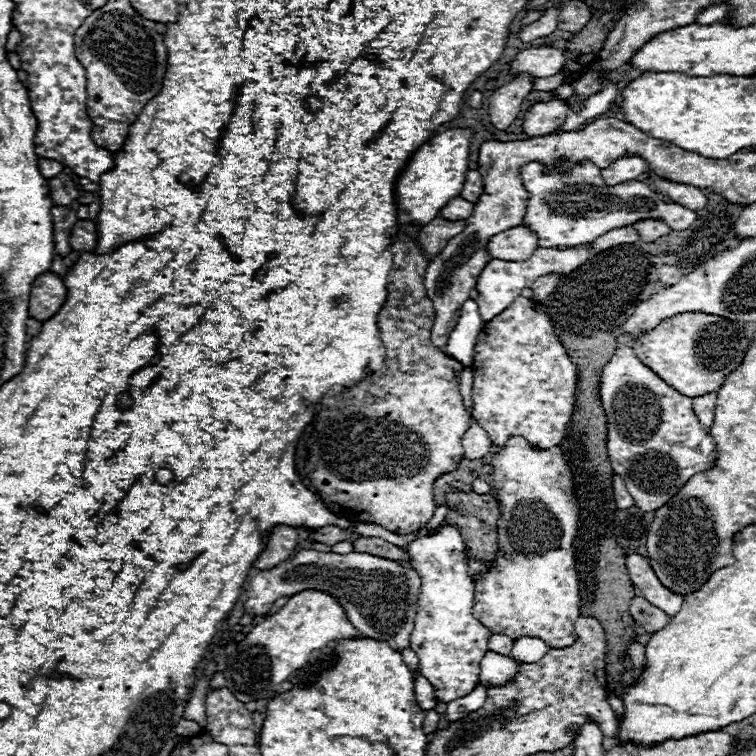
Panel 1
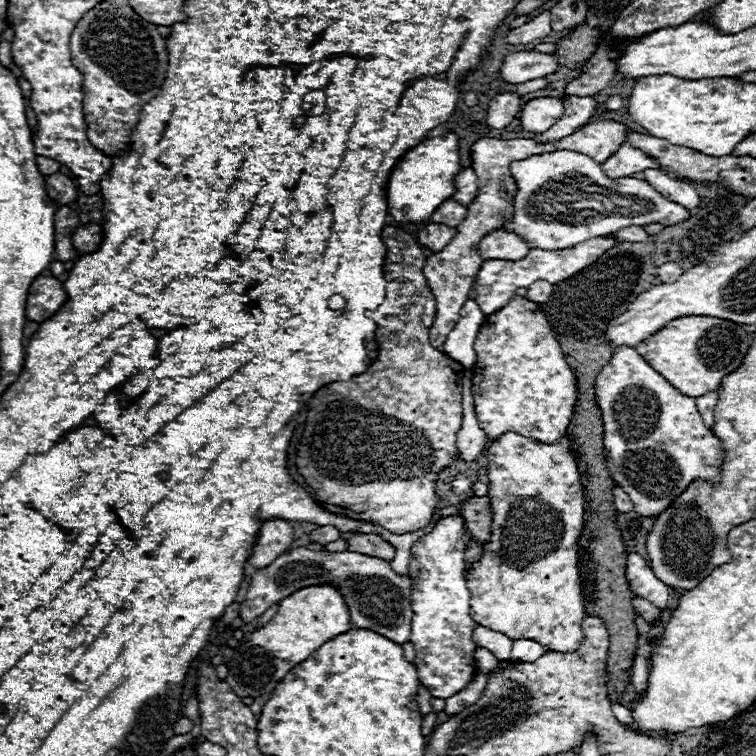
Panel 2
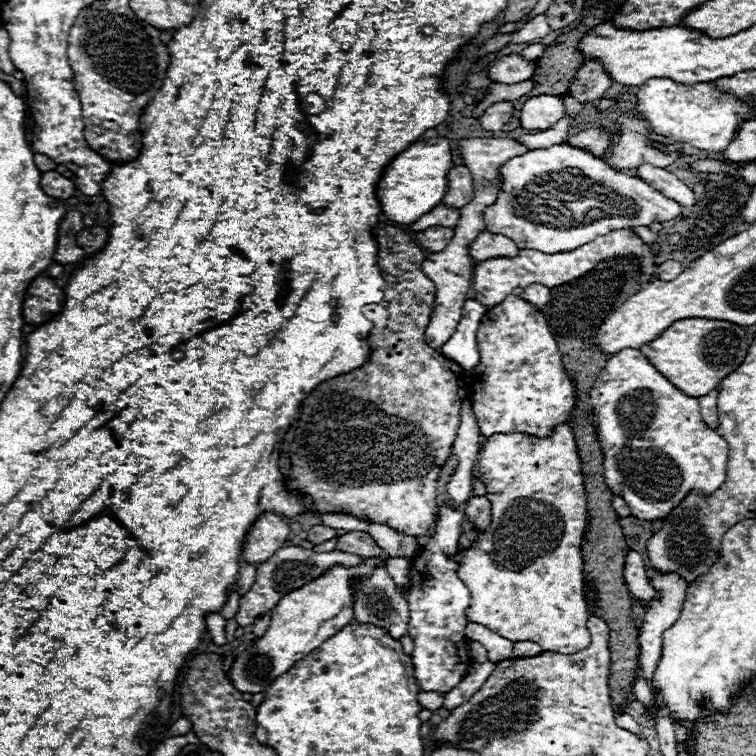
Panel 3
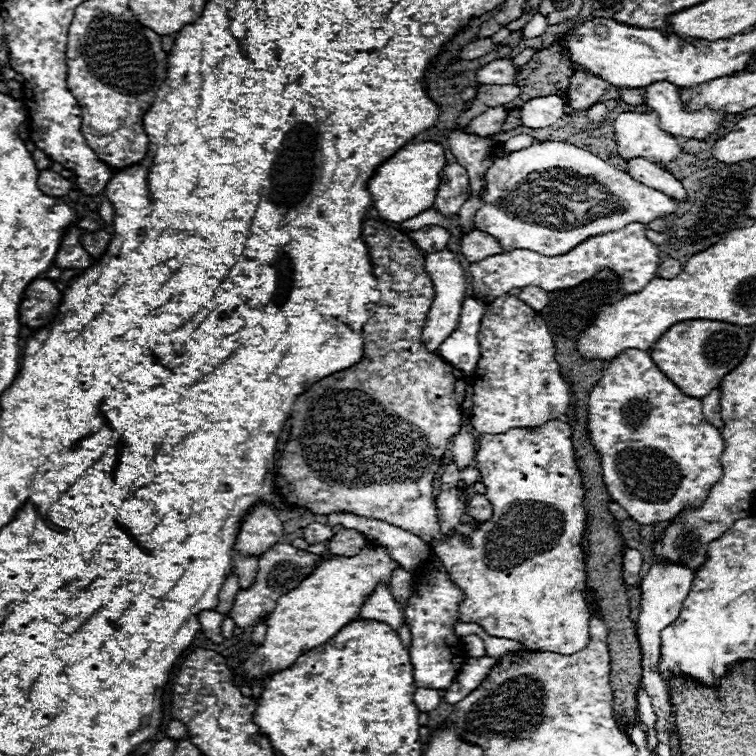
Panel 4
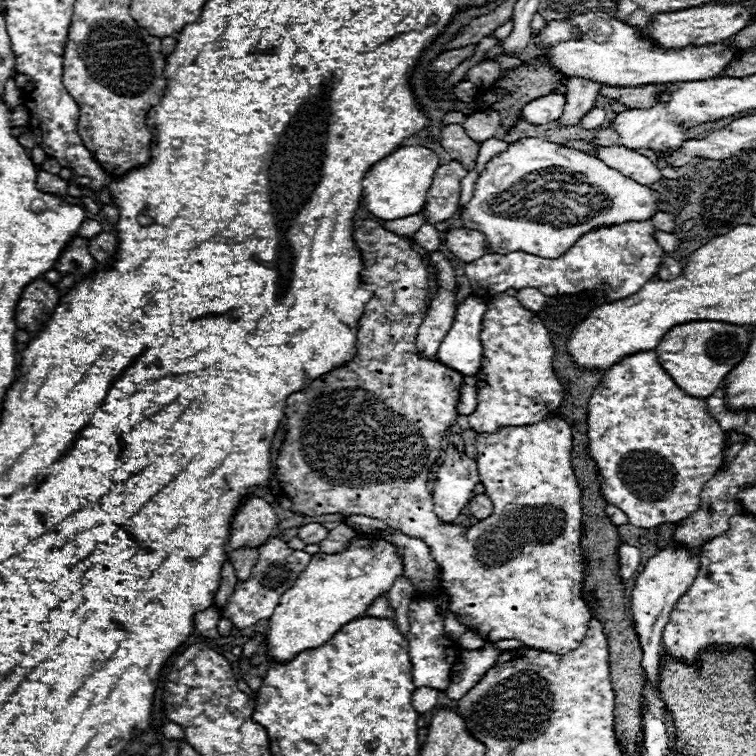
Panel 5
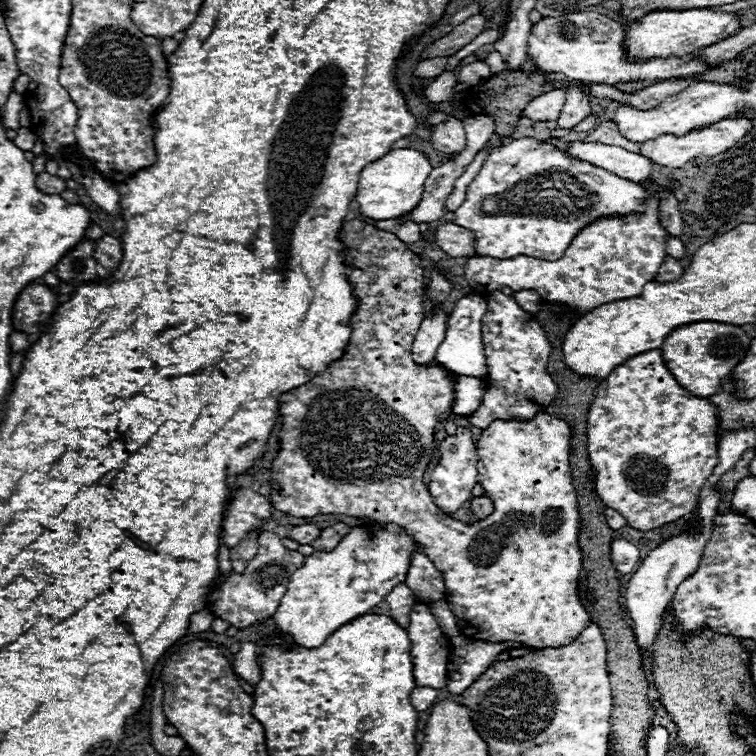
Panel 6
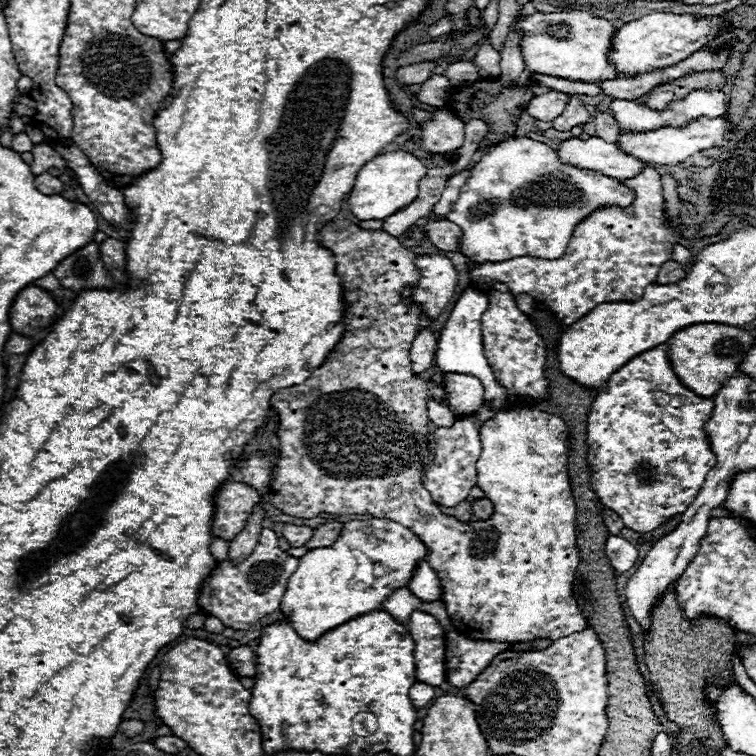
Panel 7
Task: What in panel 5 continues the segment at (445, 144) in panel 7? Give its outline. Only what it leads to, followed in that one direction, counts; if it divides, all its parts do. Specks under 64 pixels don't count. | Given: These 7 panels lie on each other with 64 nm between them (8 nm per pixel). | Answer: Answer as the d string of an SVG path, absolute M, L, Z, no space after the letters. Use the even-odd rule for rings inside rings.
M450 124L442 130L440 134L440 142L446 148L446 152L450 152L450 156L458 162L464 164L466 170L474 170L476 166L476 156L480 152L480 144L474 142L472 138L468 138L468 134L464 132L464 128L460 124Z

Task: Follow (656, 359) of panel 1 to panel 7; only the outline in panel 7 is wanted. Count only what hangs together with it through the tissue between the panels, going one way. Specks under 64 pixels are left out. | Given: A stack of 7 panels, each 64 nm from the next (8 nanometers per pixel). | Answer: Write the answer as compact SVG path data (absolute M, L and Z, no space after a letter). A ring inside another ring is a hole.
M692 324L688 328L682 328L680 332L674 332L672 338L668 338L668 360L672 362L672 370L676 372L678 380L698 396L714 396L722 382L736 376L738 366L744 358L726 358L736 350L736 344L742 334L750 336L742 328L732 328L726 324Z

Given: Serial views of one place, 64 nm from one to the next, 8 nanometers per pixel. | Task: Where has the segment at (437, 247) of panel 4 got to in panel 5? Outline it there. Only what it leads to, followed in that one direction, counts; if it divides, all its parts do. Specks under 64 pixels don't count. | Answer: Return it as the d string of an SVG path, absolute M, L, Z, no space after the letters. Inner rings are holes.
M424 224L414 234L414 242L422 246L426 252L436 252L442 246L442 232L438 232L434 224Z

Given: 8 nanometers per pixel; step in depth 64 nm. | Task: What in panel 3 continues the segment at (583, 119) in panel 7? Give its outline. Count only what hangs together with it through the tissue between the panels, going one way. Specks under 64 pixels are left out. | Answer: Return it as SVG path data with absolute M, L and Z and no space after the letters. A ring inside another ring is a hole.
M586 60L580 72L572 78L572 84L568 86L568 94L578 102L592 102L604 96L610 84L612 84L612 78L604 70L604 66L600 62Z

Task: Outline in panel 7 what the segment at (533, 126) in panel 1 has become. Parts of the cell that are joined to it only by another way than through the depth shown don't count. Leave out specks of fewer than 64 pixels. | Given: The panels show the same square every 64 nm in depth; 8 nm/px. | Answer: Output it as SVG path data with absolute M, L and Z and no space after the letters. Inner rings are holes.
M550 90L548 94L534 96L534 98L528 102L526 112L528 112L532 118L536 118L536 120L552 122L554 118L560 116L560 112L564 112L566 102L568 102L568 94Z

